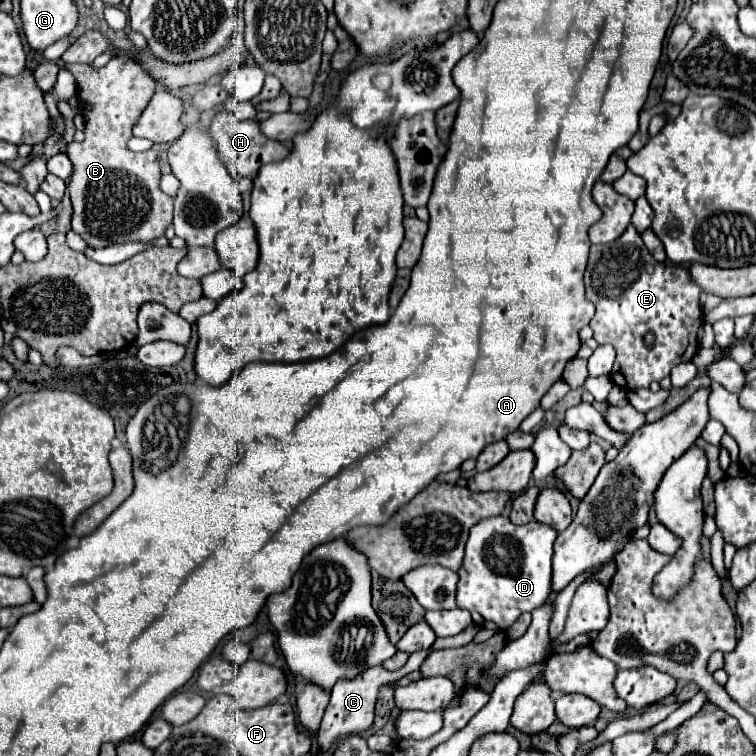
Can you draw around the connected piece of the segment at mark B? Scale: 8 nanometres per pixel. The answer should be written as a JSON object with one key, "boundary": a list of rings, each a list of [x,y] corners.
{"boundary":[[[116,56],[100,70],[94,70],[82,64],[68,64],[66,68],[74,74],[78,82],[78,98],[84,104],[84,118],[86,118],[84,142],[73,141],[66,148],[66,154],[74,166],[74,172],[68,184],[72,208],[74,208],[72,230],[78,232],[86,240],[86,244],[92,248],[122,244],[130,240],[148,242],[162,236],[166,226],[172,224],[172,200],[158,188],[160,176],[162,176],[158,154],[166,152],[168,148],[150,148],[146,152],[130,152],[126,148],[126,140],[132,136],[132,126],[136,124],[140,114],[148,106],[156,90],[156,82],[144,72],[140,64],[136,64],[128,56]]]}

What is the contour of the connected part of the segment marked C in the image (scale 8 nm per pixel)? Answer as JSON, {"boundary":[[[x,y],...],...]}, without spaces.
{"boundary":[[[424,650],[424,652],[414,652],[410,654],[406,666],[402,666],[400,670],[396,672],[388,672],[384,670],[382,666],[376,666],[376,668],[366,668],[364,672],[360,672],[360,676],[354,676],[352,680],[338,680],[332,688],[332,696],[330,696],[330,702],[328,702],[328,708],[324,712],[324,718],[322,718],[322,724],[320,724],[320,730],[318,730],[318,742],[320,742],[320,748],[326,750],[330,748],[330,744],[334,742],[334,738],[338,736],[344,736],[344,734],[364,734],[364,730],[372,724],[374,720],[374,704],[376,704],[376,698],[378,698],[378,688],[382,684],[388,684],[388,682],[394,682],[394,680],[400,680],[402,676],[414,672],[420,668],[420,664],[424,662],[424,658],[432,652],[430,650]]]}

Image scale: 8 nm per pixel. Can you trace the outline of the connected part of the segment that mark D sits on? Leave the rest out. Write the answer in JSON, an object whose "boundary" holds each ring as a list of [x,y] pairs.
{"boundary":[[[494,516],[474,524],[460,568],[458,606],[472,614],[476,626],[492,622],[498,630],[506,630],[522,612],[532,612],[544,604],[550,598],[552,544],[556,536],[554,528],[536,520],[514,526],[506,516]]]}

